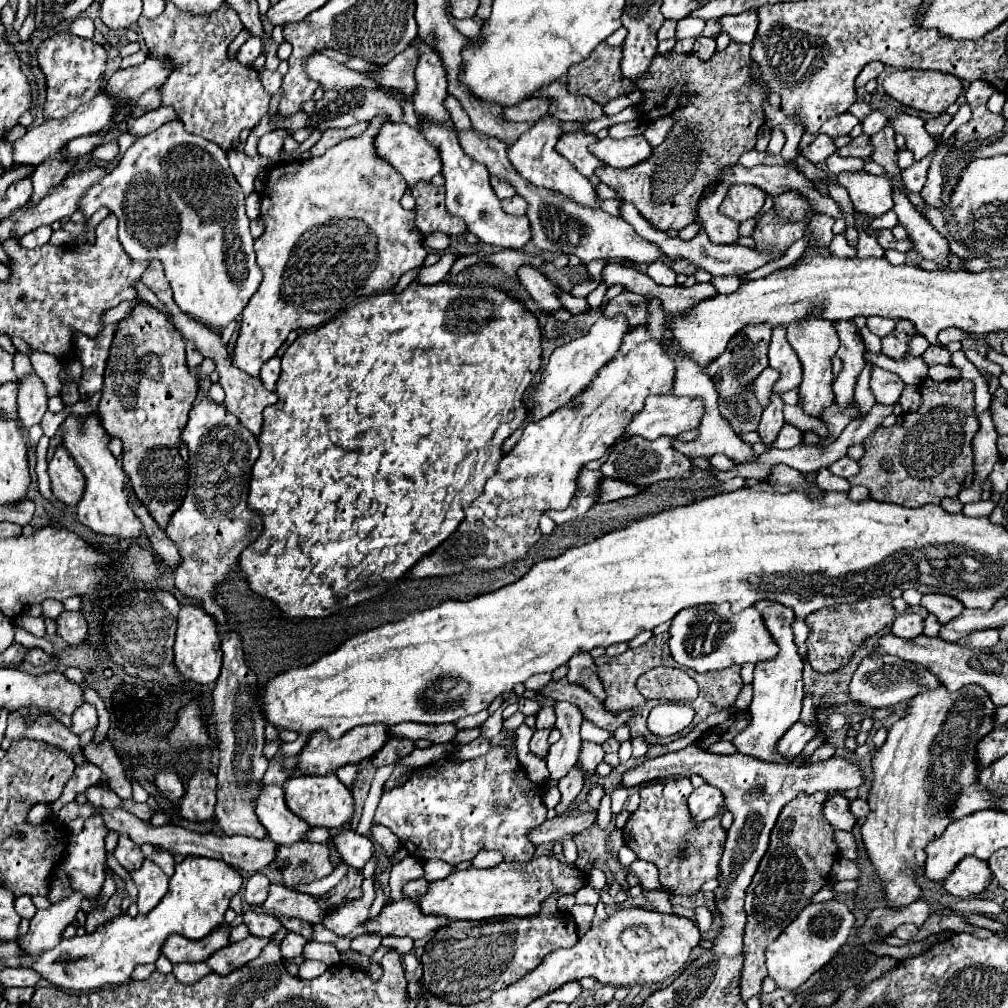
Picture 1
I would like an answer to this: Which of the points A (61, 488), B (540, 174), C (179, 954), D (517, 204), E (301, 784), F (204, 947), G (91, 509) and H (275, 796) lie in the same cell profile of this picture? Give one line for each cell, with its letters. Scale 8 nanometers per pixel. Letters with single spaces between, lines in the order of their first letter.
A
B
C F
D
E
G
H

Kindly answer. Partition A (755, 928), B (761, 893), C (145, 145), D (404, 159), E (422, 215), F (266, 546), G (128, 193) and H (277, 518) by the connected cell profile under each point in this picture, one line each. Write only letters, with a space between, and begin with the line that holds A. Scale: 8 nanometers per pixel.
A B
C G
D
E
F H

